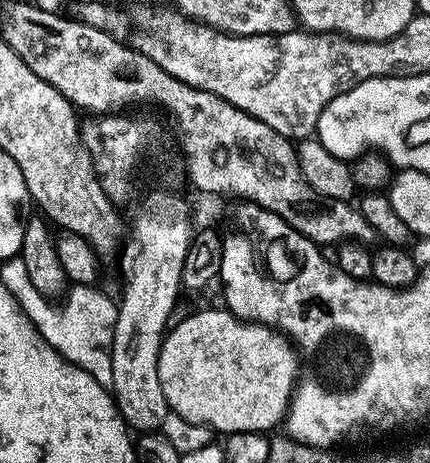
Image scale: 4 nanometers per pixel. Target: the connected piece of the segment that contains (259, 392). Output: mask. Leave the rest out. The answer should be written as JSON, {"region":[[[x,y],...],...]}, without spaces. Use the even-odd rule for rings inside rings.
{"region":[[[221,309],[221,311],[196,311],[193,315],[188,315],[176,328],[164,336],[160,343],[160,352],[158,353],[158,381],[162,381],[162,393],[168,402],[168,410],[171,414],[178,417],[186,417],[186,421],[201,423],[211,427],[213,432],[231,433],[233,431],[258,431],[268,433],[273,430],[272,426],[276,422],[283,420],[286,415],[288,401],[291,398],[291,390],[298,373],[298,357],[293,351],[291,344],[278,331],[271,327],[264,326],[263,323],[249,323],[245,320],[236,318],[231,311]]]}

